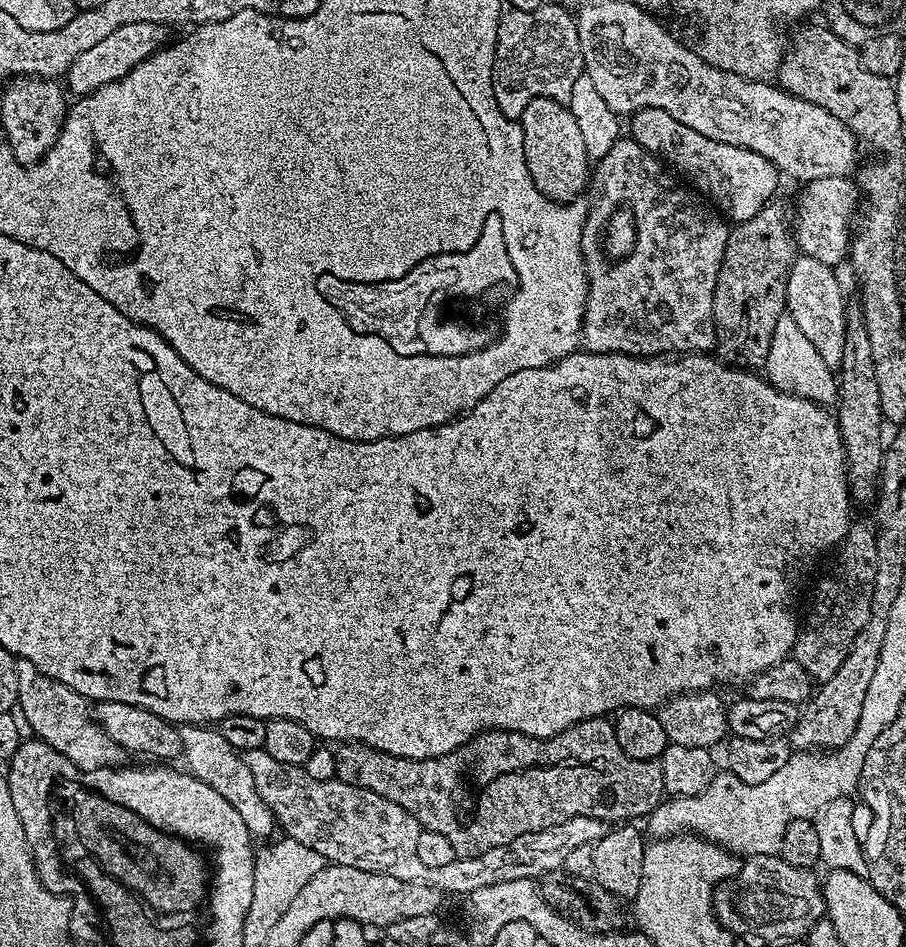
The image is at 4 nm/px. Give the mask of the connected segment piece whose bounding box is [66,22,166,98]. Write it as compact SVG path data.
M130 22L130 26L118 26L118 30L112 31L108 37L102 38L102 42L85 50L74 61L74 66L66 73L68 80L67 91L73 92L73 97L79 98L88 96L94 90L106 86L110 82L120 80L127 72L132 72L147 56L159 51L165 43L165 25L155 24L154 22Z

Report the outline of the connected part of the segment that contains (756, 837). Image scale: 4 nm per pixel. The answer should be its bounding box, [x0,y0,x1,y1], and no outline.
[646,748,852,858]

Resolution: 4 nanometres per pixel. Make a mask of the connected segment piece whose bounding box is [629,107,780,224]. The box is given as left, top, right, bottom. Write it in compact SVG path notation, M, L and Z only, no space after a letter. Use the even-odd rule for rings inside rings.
M642 108L633 113L629 120L633 138L644 149L668 160L666 162L669 165L674 164L688 176L702 196L710 196L718 202L717 211L729 221L737 224L749 220L775 197L773 194L778 186L780 173L761 155L742 147L730 146L729 143L715 142L682 125L666 110Z

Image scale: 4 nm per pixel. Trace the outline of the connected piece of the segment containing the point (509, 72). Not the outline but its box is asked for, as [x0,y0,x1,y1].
[492,2,582,114]

